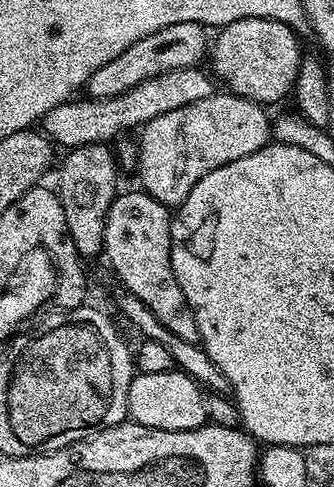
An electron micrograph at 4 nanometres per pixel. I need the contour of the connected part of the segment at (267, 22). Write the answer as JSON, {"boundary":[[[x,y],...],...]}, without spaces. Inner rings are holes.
{"boundary":[[[266,17],[239,19],[230,25],[220,26],[217,38],[212,38],[207,53],[211,72],[226,90],[236,97],[251,99],[256,105],[272,107],[276,101],[288,98],[301,70],[303,50],[298,34],[287,23]]]}

